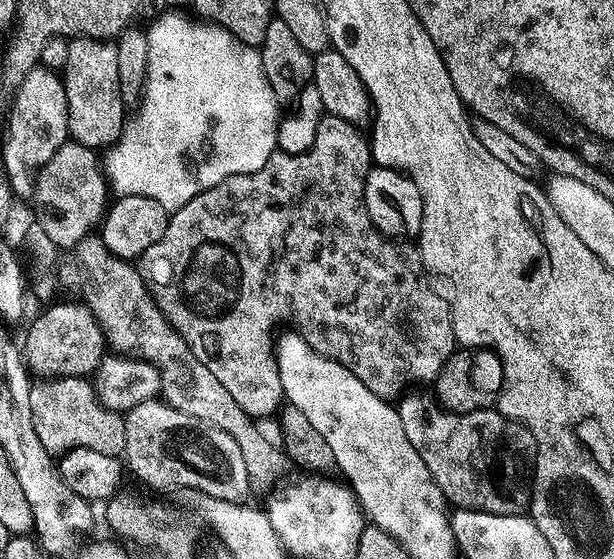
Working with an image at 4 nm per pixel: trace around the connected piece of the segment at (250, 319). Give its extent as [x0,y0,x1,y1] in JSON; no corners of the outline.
[138,114,458,420]

